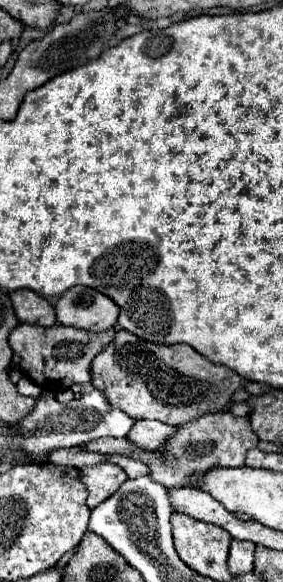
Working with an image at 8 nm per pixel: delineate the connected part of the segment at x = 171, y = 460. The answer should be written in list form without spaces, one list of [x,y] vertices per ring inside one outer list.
[[[214,413],[202,415],[202,419],[194,419],[194,423],[184,423],[178,427],[178,435],[166,443],[166,447],[156,449],[166,455],[166,463],[148,463],[148,477],[164,487],[190,487],[190,479],[198,479],[202,471],[210,471],[210,467],[242,467],[244,457],[258,443],[254,431],[246,417],[234,417],[232,413]]]

